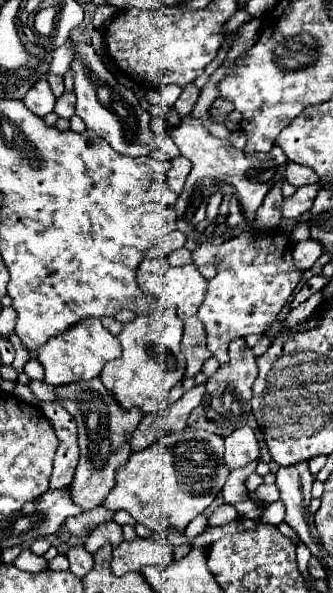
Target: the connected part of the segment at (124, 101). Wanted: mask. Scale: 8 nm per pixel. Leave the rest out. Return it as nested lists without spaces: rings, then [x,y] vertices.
[[[77,43],[77,53],[71,63],[75,73],[75,95],[77,95],[77,115],[83,119],[87,129],[95,131],[99,137],[109,141],[113,149],[129,157],[145,157],[155,149],[155,135],[149,127],[151,115],[141,109],[137,97],[131,89],[121,85],[101,63],[91,43]]]

